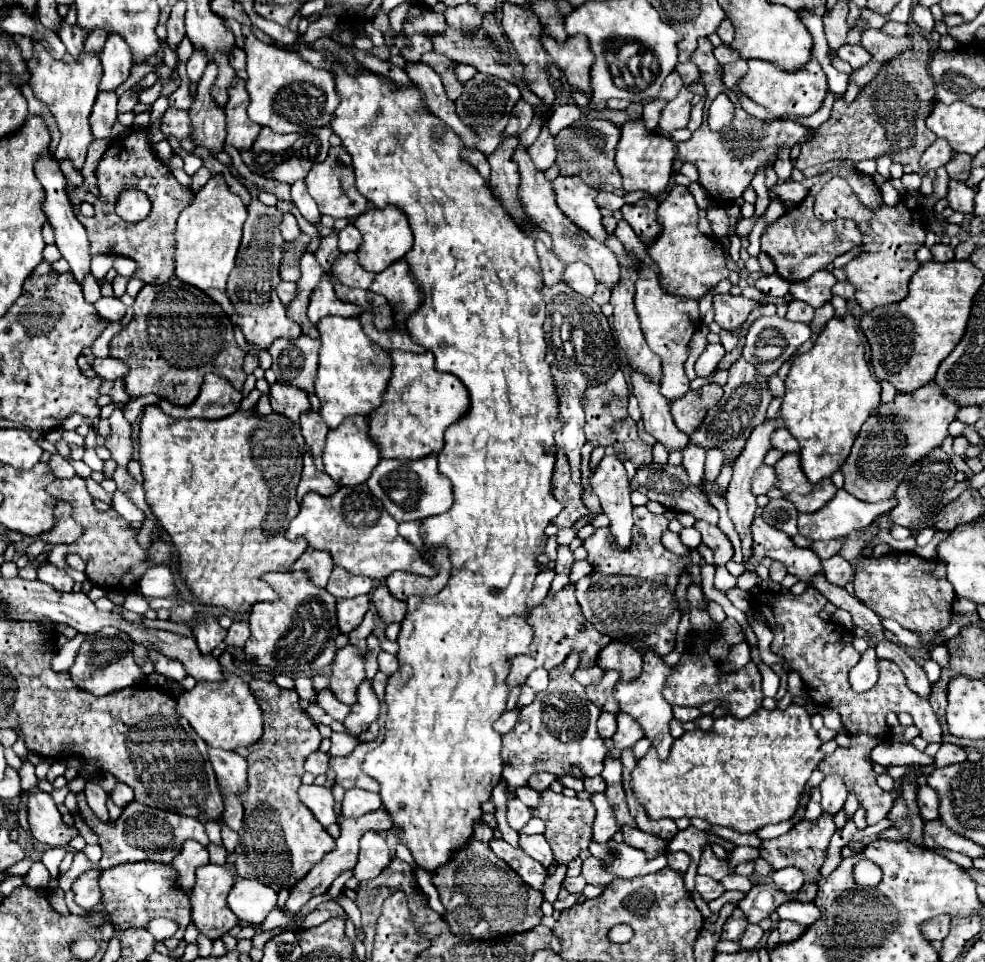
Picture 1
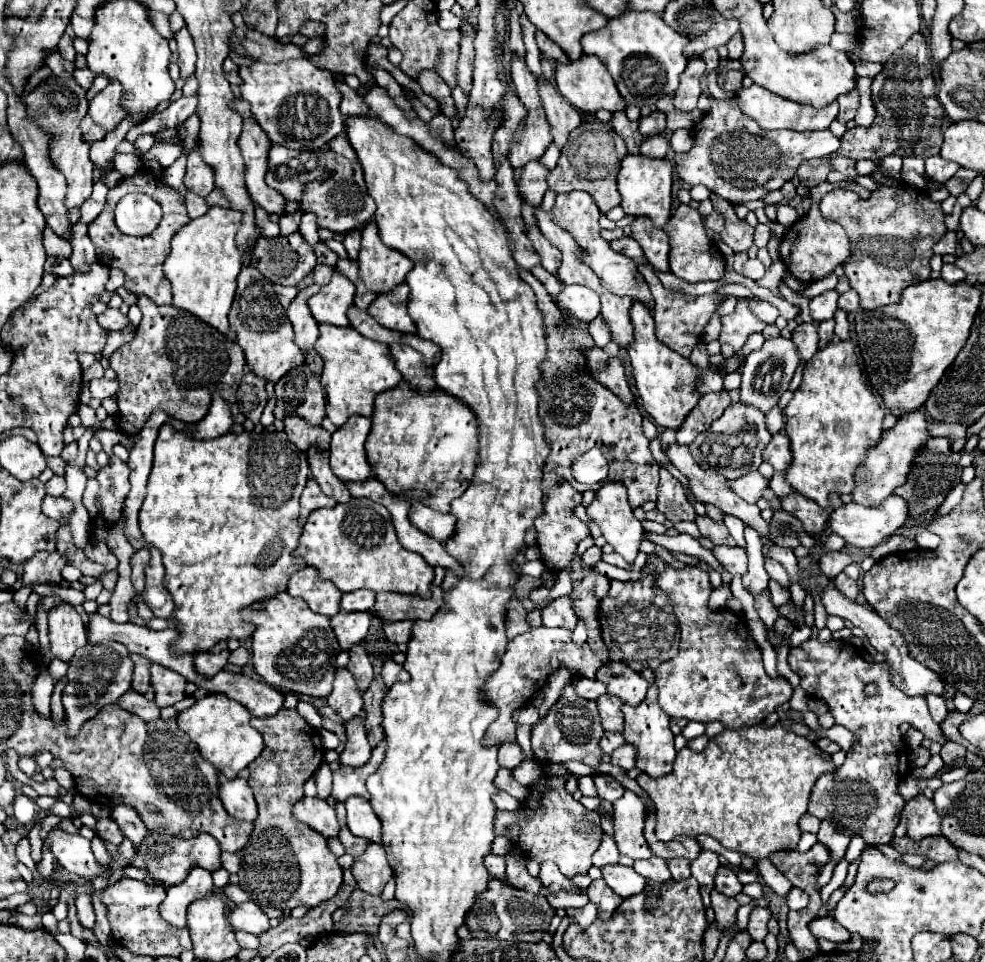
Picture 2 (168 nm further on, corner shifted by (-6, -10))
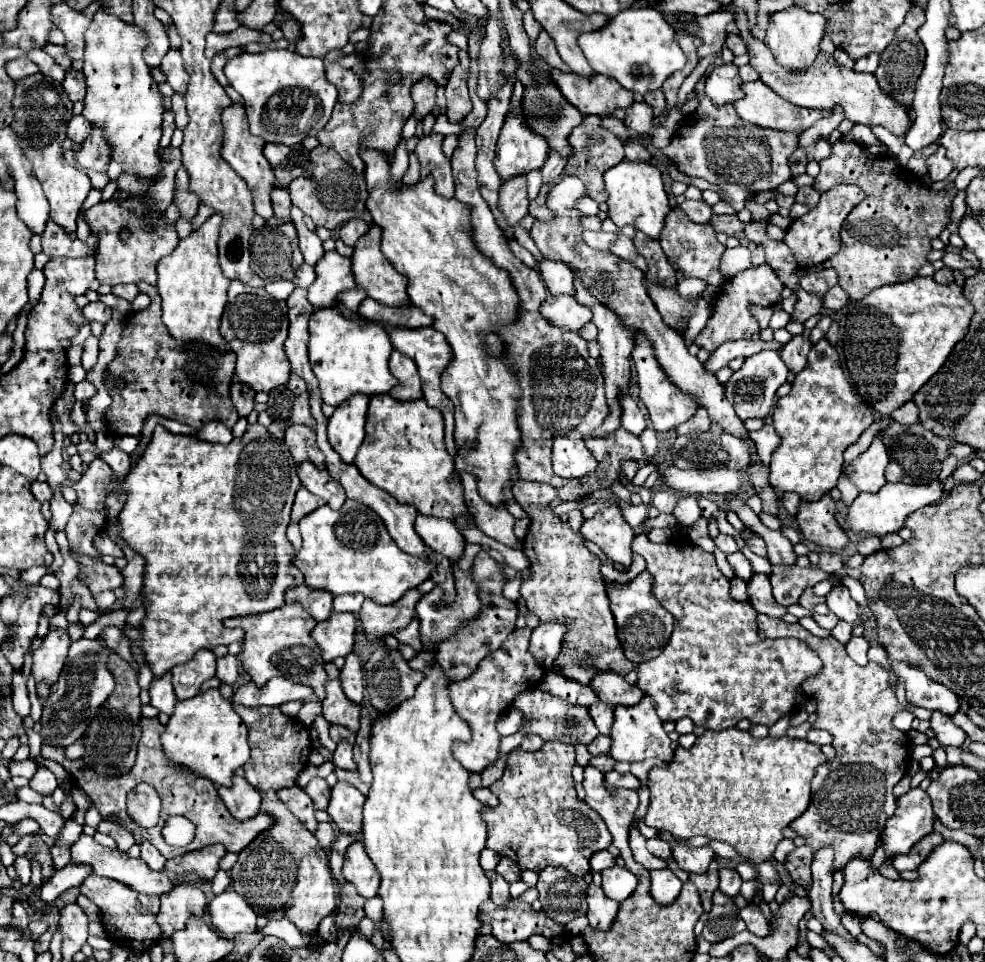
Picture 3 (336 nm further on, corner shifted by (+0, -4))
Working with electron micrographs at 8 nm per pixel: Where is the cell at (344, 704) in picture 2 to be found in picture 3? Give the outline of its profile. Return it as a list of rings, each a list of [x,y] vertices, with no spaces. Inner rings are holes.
[[[340,679],[326,681],[326,699],[322,701],[322,715],[330,725],[342,725],[354,733],[358,731],[360,709],[356,703],[346,699],[340,687]]]

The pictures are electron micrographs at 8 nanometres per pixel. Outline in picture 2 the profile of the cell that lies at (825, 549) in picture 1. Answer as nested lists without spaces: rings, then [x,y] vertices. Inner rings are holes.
[[[824,553],[820,559],[818,559],[818,565],[820,565],[820,571],[826,575],[826,577],[836,577],[846,565],[850,565],[852,559],[846,555],[846,553]]]

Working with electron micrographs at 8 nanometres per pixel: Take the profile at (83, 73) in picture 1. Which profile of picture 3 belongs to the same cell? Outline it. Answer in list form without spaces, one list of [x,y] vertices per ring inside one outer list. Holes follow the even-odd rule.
[[[14,107],[14,123],[10,125],[20,139],[24,139],[24,155],[28,155],[32,163],[32,175],[40,179],[44,195],[50,201],[50,219],[64,227],[64,231],[76,231],[78,211],[88,195],[90,179],[86,173],[64,167],[62,141],[66,139],[66,125],[72,117],[72,107]]]

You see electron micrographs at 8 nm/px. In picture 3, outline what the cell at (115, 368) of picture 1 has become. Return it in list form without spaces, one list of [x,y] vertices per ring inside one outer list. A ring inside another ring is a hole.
[[[82,381],[82,383],[78,383],[76,385],[76,391],[74,391],[74,397],[76,397],[76,401],[88,401],[92,395],[96,393],[96,387],[90,383],[90,381]]]

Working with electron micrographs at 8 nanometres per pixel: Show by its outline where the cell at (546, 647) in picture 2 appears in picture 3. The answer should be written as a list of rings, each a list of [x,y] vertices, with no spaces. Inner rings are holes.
[[[514,629],[512,635],[500,645],[500,649],[492,651],[486,659],[480,661],[476,671],[462,681],[452,683],[452,705],[456,707],[456,713],[468,721],[472,739],[470,741],[456,741],[452,745],[452,755],[472,773],[482,773],[486,767],[494,765],[498,759],[498,745],[500,745],[500,733],[496,731],[498,717],[508,709],[508,705],[514,701],[514,697],[530,687],[536,685],[536,659],[528,651],[532,629]]]

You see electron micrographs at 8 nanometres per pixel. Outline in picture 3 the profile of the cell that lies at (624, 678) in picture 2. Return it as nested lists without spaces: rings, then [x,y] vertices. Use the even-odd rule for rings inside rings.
[[[612,671],[598,673],[590,685],[596,691],[598,699],[612,707],[616,707],[616,705],[630,707],[630,705],[640,703],[640,699],[644,697],[644,693],[636,685],[628,685],[624,677],[620,677],[618,673],[612,673]]]

